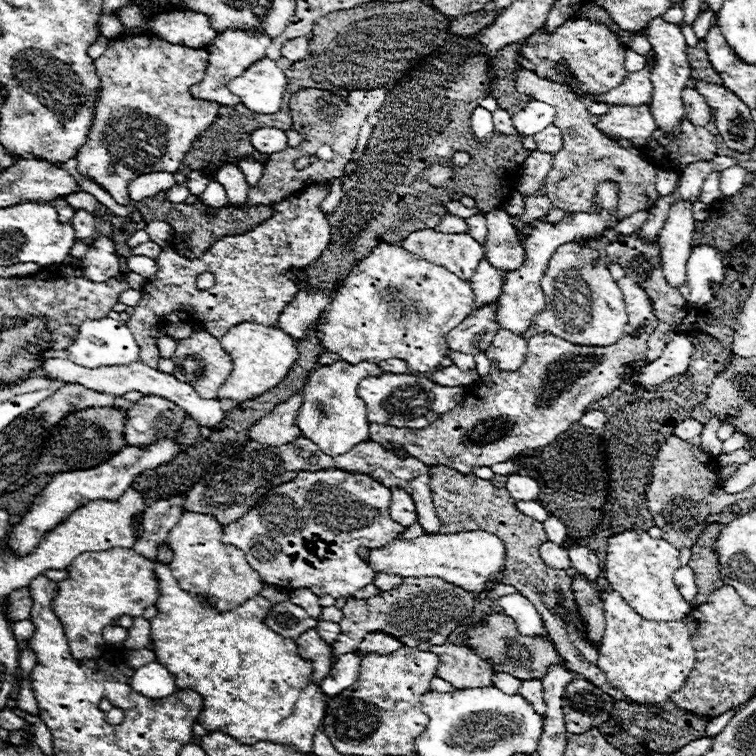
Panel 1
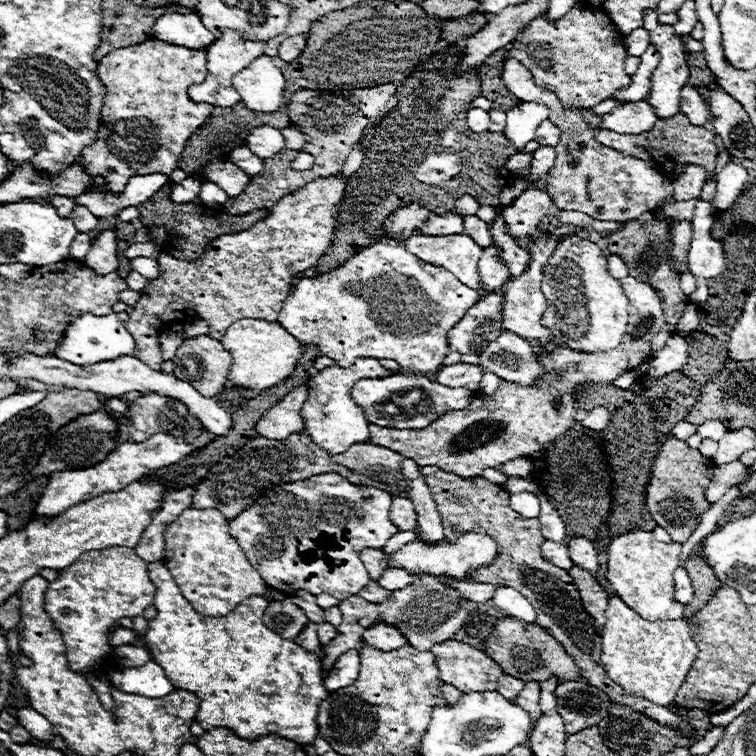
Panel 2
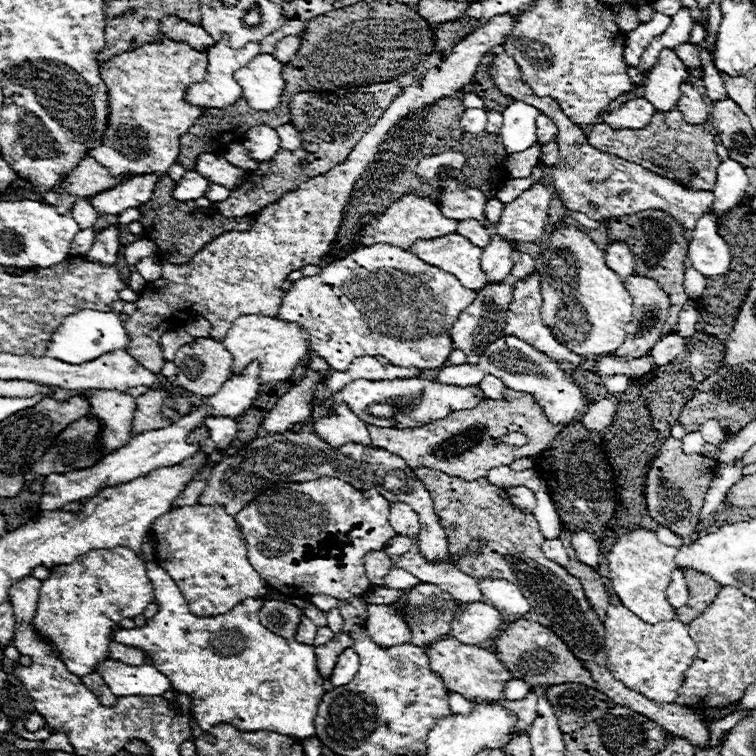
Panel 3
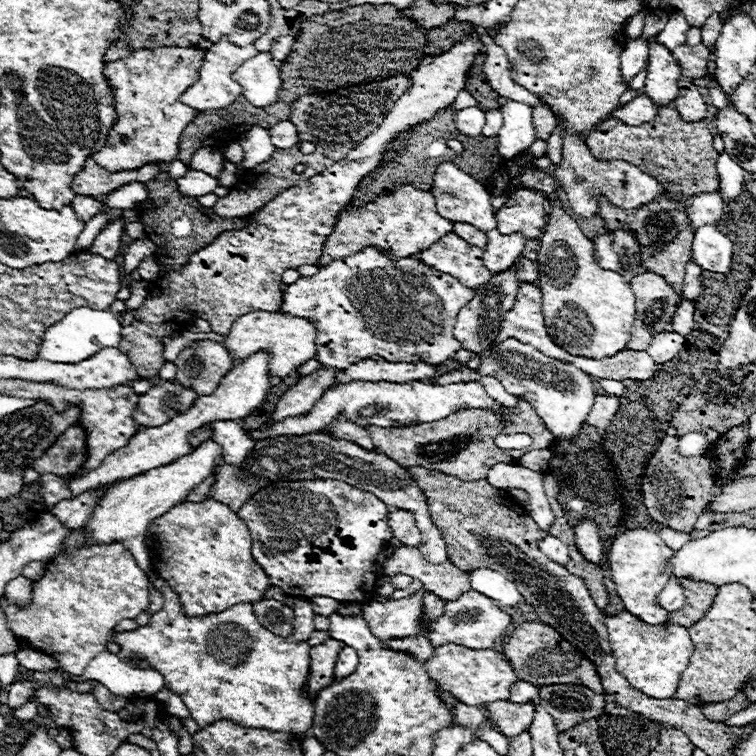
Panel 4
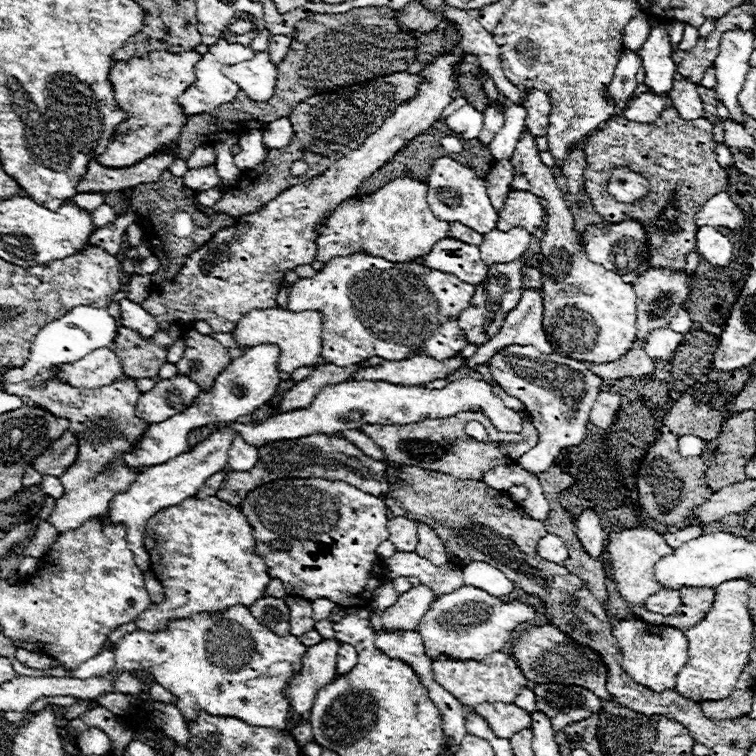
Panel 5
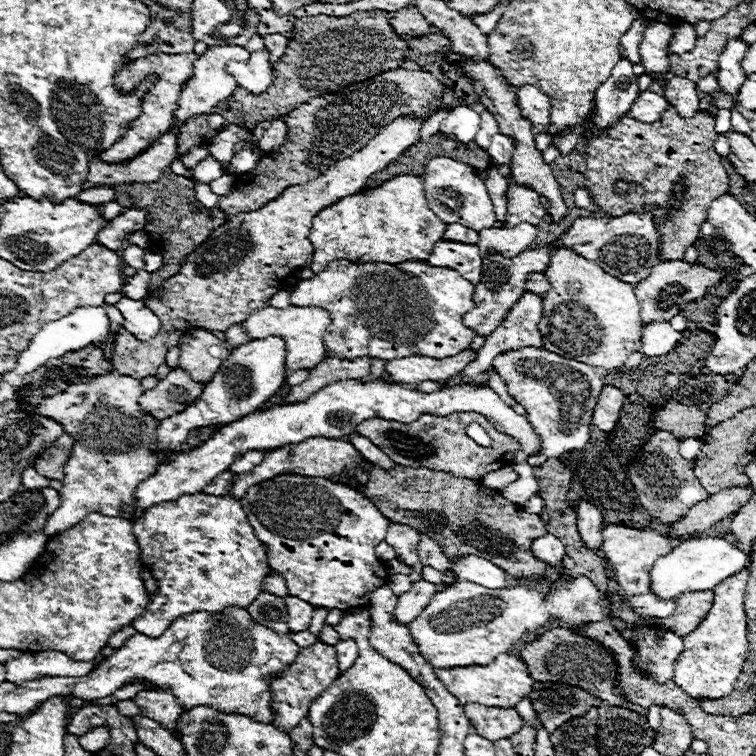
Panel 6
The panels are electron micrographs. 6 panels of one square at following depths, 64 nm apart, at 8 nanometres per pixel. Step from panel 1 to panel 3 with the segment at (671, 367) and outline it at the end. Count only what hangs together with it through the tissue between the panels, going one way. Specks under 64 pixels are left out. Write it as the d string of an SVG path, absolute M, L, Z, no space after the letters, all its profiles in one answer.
M668 334L666 338L658 340L654 344L654 348L650 350L650 356L654 358L656 366L666 366L670 364L674 358L678 358L678 354L682 352L682 348L686 346L686 340L678 334Z

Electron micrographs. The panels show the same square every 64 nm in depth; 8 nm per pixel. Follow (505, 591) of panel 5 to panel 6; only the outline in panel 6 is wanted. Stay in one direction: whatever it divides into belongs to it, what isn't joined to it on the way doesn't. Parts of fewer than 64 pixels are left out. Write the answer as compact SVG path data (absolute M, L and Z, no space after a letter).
M466 556L460 560L452 560L452 570L458 574L458 578L486 586L490 590L498 590L498 588L506 588L506 572L500 570L498 566L494 566L492 562L486 562L484 558L478 556Z

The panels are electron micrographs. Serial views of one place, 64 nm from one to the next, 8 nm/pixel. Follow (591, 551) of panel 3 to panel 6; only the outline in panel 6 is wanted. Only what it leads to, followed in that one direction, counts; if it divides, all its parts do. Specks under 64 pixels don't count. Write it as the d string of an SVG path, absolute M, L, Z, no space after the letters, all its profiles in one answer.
M582 502L578 506L578 534L582 538L582 542L592 550L598 552L598 548L602 546L602 514L596 506L592 506L590 502Z

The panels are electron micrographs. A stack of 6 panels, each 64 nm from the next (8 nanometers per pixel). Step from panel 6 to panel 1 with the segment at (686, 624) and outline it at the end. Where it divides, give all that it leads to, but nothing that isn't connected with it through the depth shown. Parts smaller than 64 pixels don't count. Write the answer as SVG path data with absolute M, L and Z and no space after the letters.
M714 522L710 524L700 540L692 546L692 560L690 560L690 568L694 570L696 574L696 582L698 582L698 594L696 594L696 600L692 602L692 606L700 606L702 602L706 602L706 598L724 586L724 580L722 580L722 574L720 574L720 568L718 568L718 554L716 554L716 548L714 548L714 542L718 538L722 530L722 524Z

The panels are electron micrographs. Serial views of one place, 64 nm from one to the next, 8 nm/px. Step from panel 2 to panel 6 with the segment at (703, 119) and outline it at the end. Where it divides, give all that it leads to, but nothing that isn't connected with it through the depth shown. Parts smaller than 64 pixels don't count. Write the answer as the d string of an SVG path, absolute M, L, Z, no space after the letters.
M672 76L668 80L664 98L678 110L678 114L682 114L682 118L692 118L696 112L700 112L700 96L696 84L682 76Z

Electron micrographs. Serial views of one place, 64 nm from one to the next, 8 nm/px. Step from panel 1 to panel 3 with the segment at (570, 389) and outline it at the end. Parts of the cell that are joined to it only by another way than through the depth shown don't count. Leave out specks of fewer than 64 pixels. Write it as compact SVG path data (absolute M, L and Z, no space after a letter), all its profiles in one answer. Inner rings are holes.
M630 276L624 280L624 286L628 290L628 294L632 296L632 322L626 328L626 340L624 344L614 350L610 356L616 358L642 358L648 354L648 350L656 344L662 324L668 318L668 304L670 298L668 294L658 286L658 282L654 282L652 278L642 278L642 276ZM504 388L504 398L500 400L484 398L476 408L452 412L446 418L422 428L382 430L378 426L368 426L368 432L372 446L398 454L408 466L434 466L436 470L458 478L482 478L486 476L486 470L494 466L506 466L518 458L528 458L546 450L548 444L562 432L562 424L552 424L532 394ZM512 432L524 434L528 442L524 446L504 444L500 438Z

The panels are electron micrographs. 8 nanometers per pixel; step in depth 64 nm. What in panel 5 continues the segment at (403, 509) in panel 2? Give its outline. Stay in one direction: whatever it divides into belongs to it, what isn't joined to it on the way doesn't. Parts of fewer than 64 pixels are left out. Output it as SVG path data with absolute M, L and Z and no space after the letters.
M392 516L388 520L388 530L390 530L390 542L394 544L396 550L416 550L418 544L418 534L416 534L416 524L410 518L404 516Z

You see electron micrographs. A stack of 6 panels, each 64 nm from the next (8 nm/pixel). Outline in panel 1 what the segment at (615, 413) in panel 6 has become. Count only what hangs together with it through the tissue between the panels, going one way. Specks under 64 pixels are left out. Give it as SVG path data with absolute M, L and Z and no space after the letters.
M588 410L580 418L580 424L586 426L586 428L592 428L592 430L602 430L606 426L606 414L600 412L600 410Z

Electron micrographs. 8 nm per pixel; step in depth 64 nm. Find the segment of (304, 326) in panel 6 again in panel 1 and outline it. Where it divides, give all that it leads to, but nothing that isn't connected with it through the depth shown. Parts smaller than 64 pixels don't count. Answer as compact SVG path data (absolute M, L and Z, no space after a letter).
M244 322L230 328L226 336L220 338L220 344L232 358L232 374L218 390L220 400L228 398L236 402L246 402L264 394L266 390L274 388L288 374L292 364L298 360L298 350L288 334L254 322Z

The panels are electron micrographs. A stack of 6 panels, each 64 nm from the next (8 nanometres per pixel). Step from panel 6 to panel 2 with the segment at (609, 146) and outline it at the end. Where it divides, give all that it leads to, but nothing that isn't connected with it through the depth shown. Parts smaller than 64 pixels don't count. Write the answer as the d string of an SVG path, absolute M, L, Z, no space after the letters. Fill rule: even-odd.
M676 114L674 118L670 118L670 122L658 120L654 130L650 130L650 134L630 136L630 134L614 134L614 132L608 132L602 128L596 128L594 132L596 132L598 142L602 142L604 146L614 146L614 150L622 150L622 154L634 154L634 156L642 158L644 162L650 162L650 166L654 166L660 174L670 174L674 178L678 178L688 164L704 166L708 170L708 178L710 178L714 172L714 166L716 166L718 148L714 144L714 134L710 130L706 130L704 126L690 124L684 114ZM642 214L640 218L630 220L626 224L626 228L616 230L616 232L610 234L608 252L622 256L622 260L626 260L628 274L634 276L640 282L650 284L658 292L658 296L662 298L662 310L664 310L666 326L663 326L660 332L653 338L650 358L674 334L674 329L669 331L667 326L672 327L678 324L678 320L680 320L680 316L682 316L682 312L686 310L686 304L688 304L688 298L680 290L678 276L674 276L672 270L670 270L670 266L668 266L668 248L670 248L670 242L668 242L668 222L656 222L654 214Z

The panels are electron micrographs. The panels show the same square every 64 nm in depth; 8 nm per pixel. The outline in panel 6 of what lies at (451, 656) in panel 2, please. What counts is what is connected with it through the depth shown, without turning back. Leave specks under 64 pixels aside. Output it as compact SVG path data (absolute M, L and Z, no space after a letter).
M510 654L496 656L486 666L454 666L454 668L436 668L434 674L438 680L454 694L462 704L484 704L484 706L502 706L516 708L516 704L530 694L534 680L530 678L524 662Z

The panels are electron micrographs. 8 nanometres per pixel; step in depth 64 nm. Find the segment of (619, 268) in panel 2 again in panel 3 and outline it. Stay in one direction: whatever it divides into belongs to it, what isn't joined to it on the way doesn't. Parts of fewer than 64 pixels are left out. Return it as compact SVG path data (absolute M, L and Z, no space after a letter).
M608 242L604 258L606 258L606 266L610 266L610 270L614 270L622 280L634 274L634 256L628 250L628 246Z

